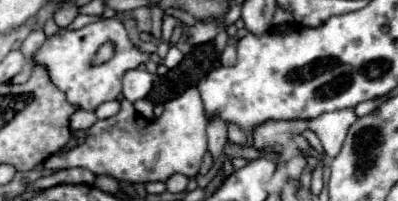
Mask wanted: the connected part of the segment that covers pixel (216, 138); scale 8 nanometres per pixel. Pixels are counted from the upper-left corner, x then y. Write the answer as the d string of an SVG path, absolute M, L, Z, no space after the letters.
M208 121L206 131L208 131L208 149L212 151L214 159L218 159L222 155L224 143L228 139L226 137L226 125L224 125L224 121Z

